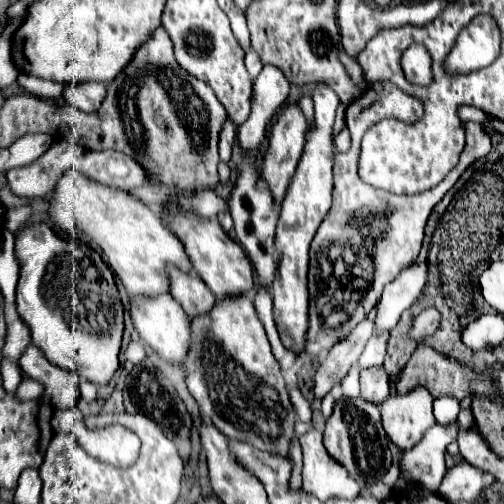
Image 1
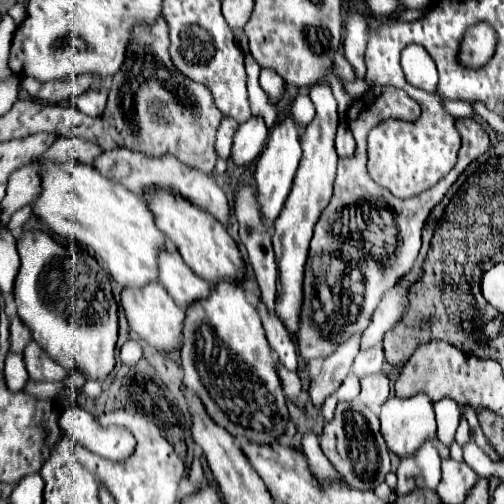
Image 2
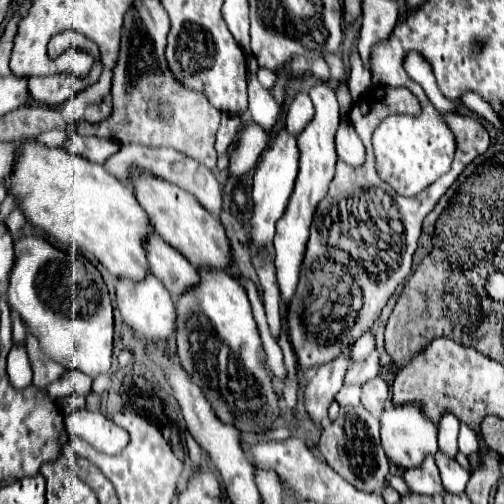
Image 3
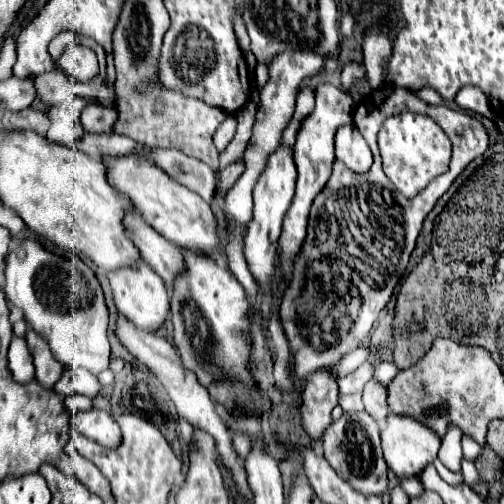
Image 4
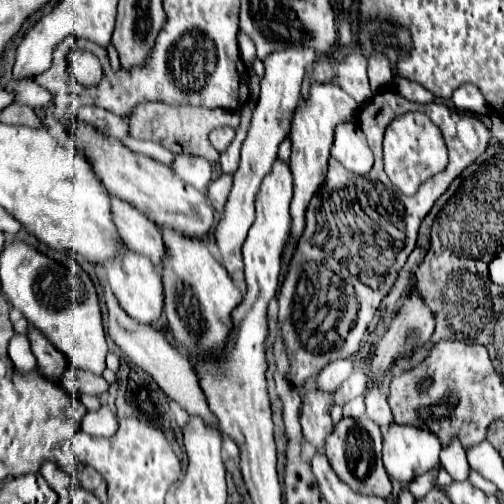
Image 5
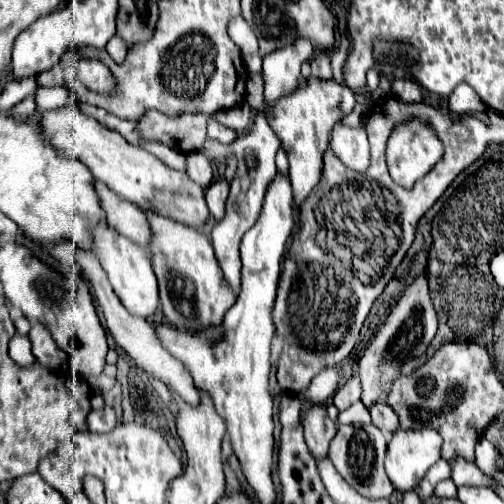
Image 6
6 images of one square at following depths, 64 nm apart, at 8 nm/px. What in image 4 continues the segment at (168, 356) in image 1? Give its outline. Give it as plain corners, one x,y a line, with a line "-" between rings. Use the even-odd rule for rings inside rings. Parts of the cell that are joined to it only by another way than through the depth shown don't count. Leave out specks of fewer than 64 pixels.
140,260
136,268
120,268
118,272
110,272
108,278
110,278
112,292
114,292
116,308
136,328
156,332
164,324
164,320
168,318
168,310
170,310
170,296
160,276
156,276
156,272
152,272
152,268
144,264
144,260

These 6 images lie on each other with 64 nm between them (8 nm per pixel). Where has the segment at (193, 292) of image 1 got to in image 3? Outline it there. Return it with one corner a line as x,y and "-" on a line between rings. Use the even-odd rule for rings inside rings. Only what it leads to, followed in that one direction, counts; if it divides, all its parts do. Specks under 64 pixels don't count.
152,234
152,240
148,240
148,264
150,272
162,280
172,298
178,298
186,288
198,282
192,264
188,264
188,260
184,260
184,256
180,256
180,252
176,252
158,234

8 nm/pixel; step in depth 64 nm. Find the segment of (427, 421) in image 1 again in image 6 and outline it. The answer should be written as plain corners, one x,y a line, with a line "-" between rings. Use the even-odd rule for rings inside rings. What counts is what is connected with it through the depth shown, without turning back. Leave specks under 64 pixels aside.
396,430
388,442
386,474
396,490
410,492
442,454
442,436
424,430

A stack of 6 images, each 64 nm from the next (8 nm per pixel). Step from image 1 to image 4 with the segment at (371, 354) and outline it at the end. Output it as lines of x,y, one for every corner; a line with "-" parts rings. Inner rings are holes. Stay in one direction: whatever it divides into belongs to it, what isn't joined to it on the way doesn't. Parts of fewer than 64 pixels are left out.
364,362
358,370
354,370
352,374
348,374
346,378
342,378
342,380
338,382
340,394
342,394
342,396
346,396
346,394
362,394
364,384
366,384
368,380
372,380
372,372
374,372
372,364
370,364
370,362

